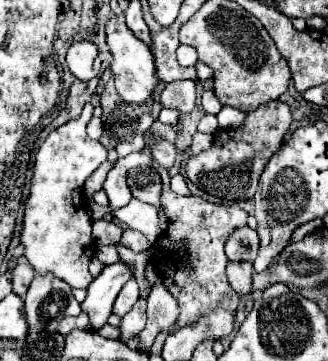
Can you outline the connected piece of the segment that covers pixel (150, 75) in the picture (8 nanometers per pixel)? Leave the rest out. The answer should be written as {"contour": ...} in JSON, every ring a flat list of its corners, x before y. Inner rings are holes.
{"contour":[[111,18,107,28,105,28,105,34,107,34,109,50,113,54,111,70,113,70,115,88,119,92,119,96,127,104,145,104,145,100,149,100,153,96,153,92,155,92,155,88,159,84,157,68,155,68,155,58,153,58,151,48,143,40,133,36,133,32,129,32,129,28,127,28,123,18]]}

